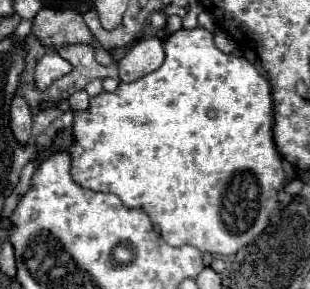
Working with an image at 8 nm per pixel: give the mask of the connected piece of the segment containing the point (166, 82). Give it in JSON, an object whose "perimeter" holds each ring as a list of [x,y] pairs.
{"perimeter":[[[205,28],[173,32],[169,38],[163,40],[163,50],[165,50],[165,62],[161,68],[157,68],[155,72],[151,72],[131,84],[119,84],[117,92],[113,92],[113,94],[101,92],[97,98],[91,98],[89,110],[75,112],[75,124],[73,124],[75,144],[69,150],[73,156],[71,176],[83,188],[117,194],[127,208],[141,208],[143,212],[147,212],[149,218],[153,220],[153,224],[159,226],[161,238],[169,246],[191,244],[195,248],[199,248],[203,252],[211,252],[211,254],[237,254],[245,244],[249,244],[253,238],[257,238],[263,232],[263,228],[267,226],[269,214],[277,204],[277,192],[285,184],[283,162],[275,150],[273,132],[271,132],[271,128],[273,128],[271,86],[249,60],[245,60],[243,56],[237,56],[237,54],[223,54],[213,44],[213,34]]]}

